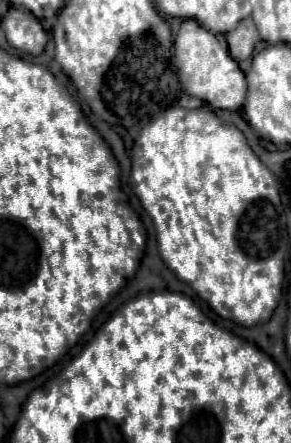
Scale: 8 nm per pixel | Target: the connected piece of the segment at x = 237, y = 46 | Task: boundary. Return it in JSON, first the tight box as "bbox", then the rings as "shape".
{"bbox":[226,18,260,60],"shape":[[[244,18],[232,32],[226,34],[226,40],[228,40],[228,48],[234,60],[248,60],[260,36],[252,18]]]}

